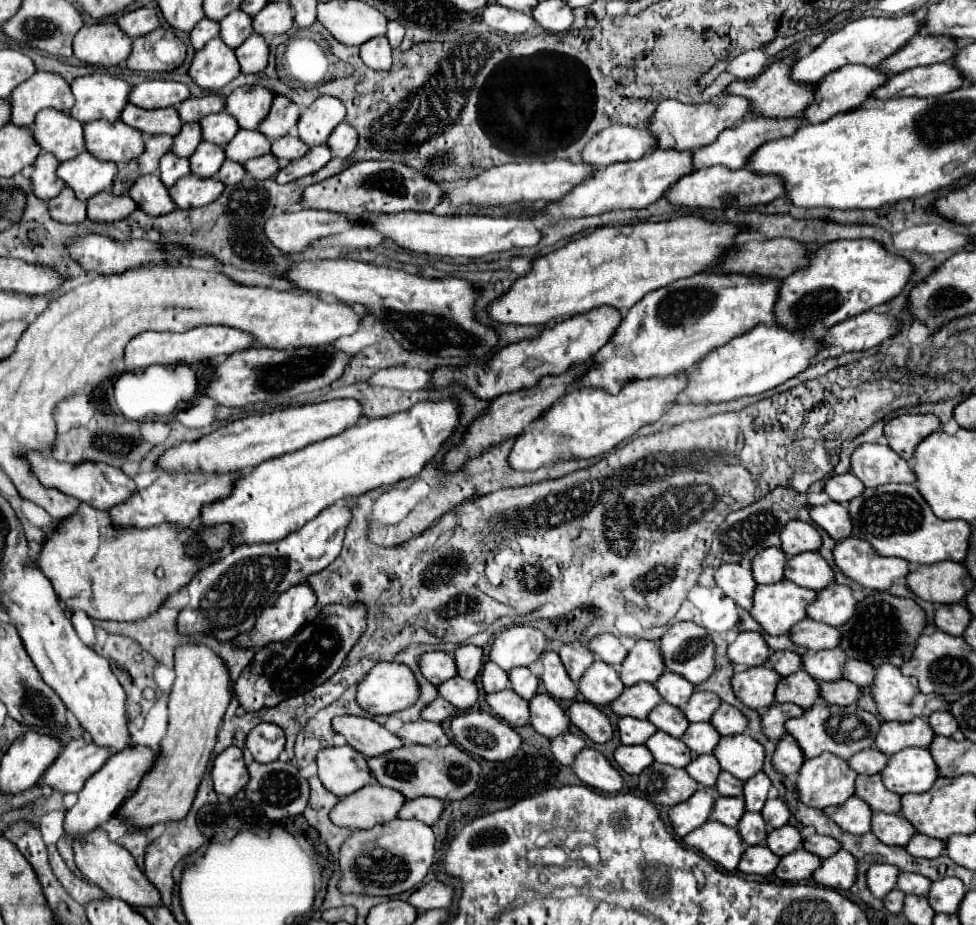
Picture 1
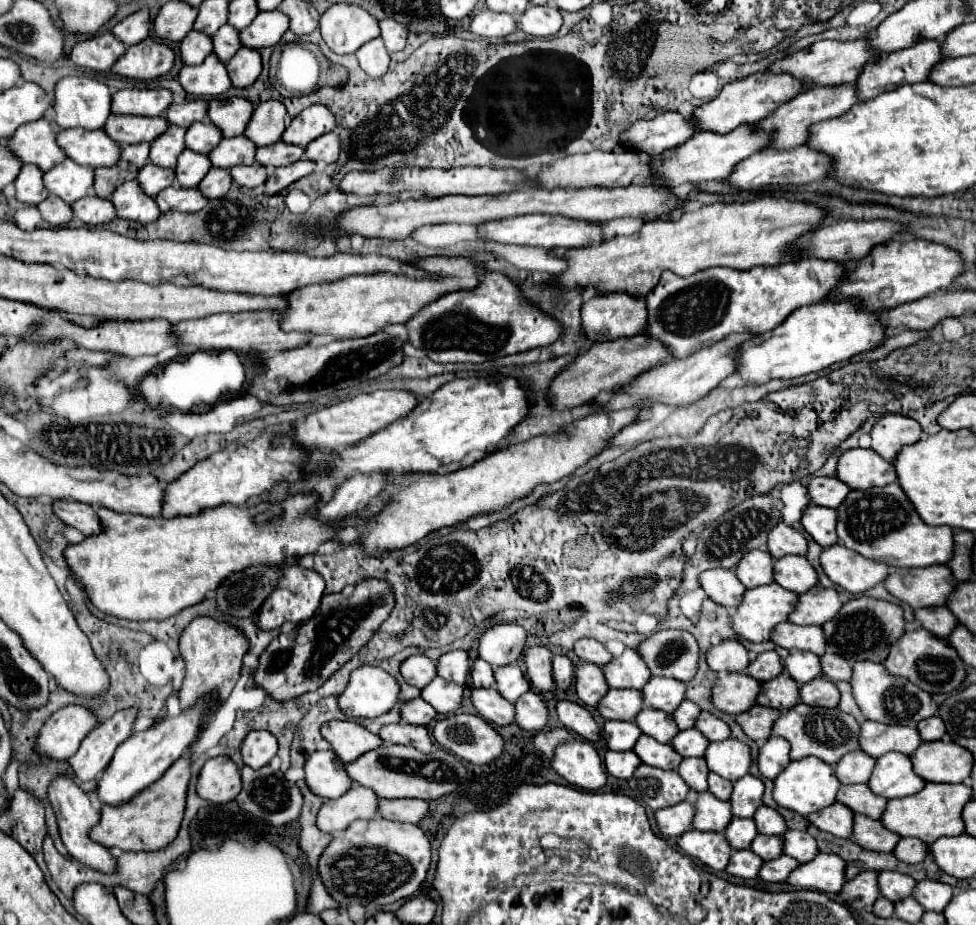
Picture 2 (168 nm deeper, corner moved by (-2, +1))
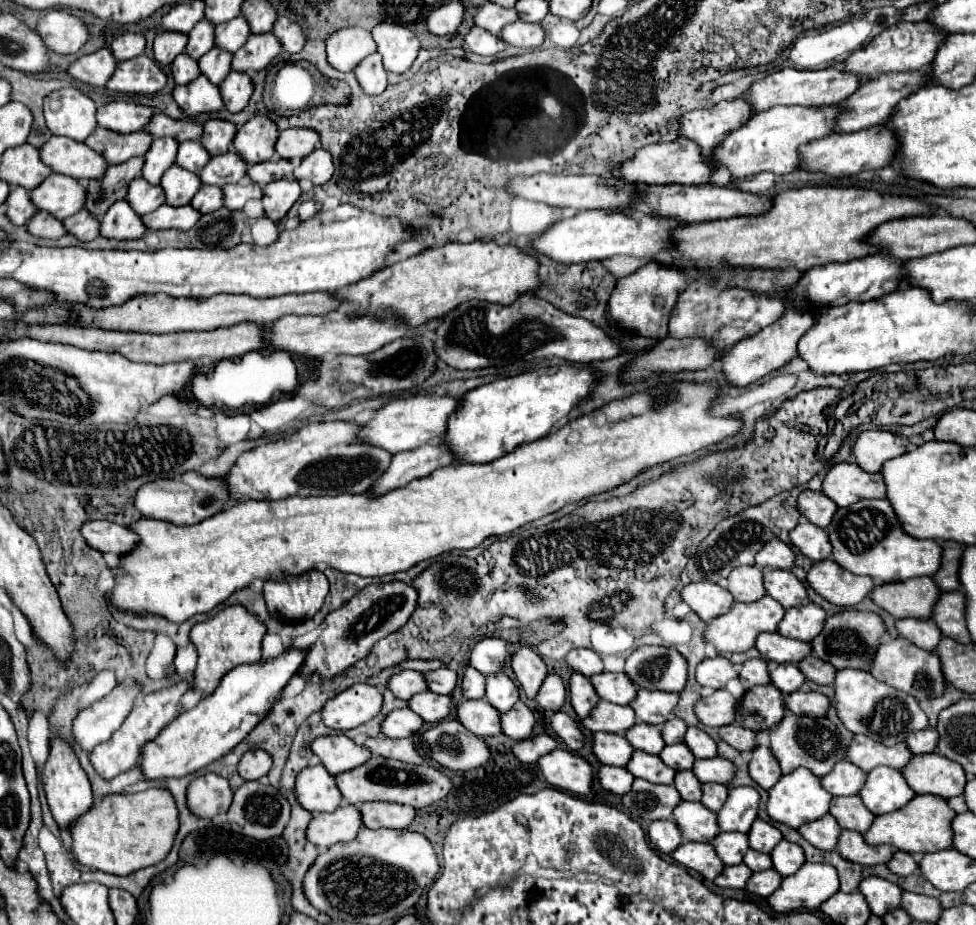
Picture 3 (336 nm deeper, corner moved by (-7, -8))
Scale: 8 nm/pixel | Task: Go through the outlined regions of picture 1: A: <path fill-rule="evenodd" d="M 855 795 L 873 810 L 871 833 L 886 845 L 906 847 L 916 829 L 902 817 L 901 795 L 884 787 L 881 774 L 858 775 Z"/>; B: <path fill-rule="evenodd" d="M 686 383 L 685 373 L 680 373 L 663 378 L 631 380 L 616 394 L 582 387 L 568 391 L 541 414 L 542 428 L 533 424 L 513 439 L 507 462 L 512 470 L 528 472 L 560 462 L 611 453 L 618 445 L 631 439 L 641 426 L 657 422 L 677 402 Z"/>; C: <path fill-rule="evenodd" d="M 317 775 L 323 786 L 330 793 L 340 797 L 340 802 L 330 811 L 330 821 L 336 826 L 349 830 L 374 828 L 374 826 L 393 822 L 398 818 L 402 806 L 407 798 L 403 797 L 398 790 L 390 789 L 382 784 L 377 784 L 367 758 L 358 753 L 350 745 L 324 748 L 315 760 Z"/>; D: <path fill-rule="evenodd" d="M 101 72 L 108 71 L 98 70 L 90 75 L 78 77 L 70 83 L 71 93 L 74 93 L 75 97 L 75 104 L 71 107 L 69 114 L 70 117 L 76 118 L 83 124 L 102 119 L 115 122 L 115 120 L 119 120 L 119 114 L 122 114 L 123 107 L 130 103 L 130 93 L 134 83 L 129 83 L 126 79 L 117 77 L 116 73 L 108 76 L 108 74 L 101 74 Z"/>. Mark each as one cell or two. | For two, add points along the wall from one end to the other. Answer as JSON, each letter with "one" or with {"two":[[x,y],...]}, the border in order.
{"A":{"two":[[873,811],[887,812],[900,813]]},"B":"one","C":{"two":[[374,781],[344,795],[340,799]]},"D":"one"}

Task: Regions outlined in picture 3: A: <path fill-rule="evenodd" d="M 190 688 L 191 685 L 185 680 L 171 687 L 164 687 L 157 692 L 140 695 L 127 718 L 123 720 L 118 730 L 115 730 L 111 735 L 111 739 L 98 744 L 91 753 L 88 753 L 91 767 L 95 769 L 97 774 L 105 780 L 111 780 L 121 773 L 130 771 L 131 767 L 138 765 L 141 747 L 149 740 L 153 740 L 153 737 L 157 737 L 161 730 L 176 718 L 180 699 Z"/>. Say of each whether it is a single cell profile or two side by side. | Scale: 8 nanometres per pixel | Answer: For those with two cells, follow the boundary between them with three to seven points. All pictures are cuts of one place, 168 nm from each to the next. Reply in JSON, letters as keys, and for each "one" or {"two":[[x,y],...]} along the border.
{"A":"one"}

